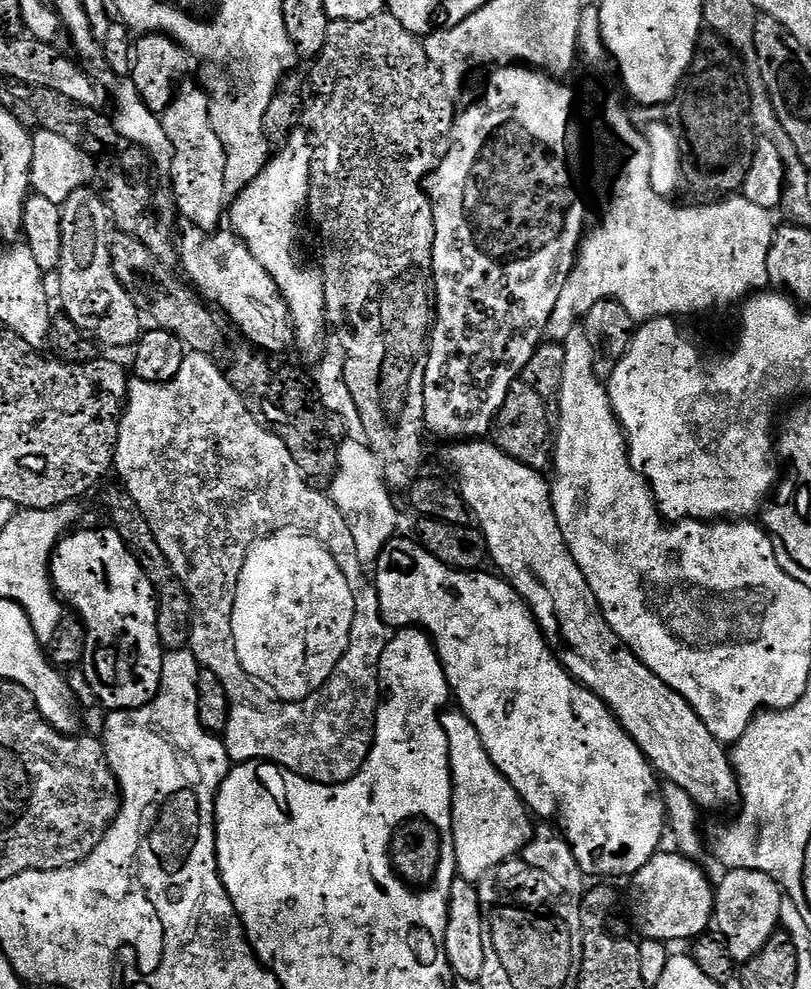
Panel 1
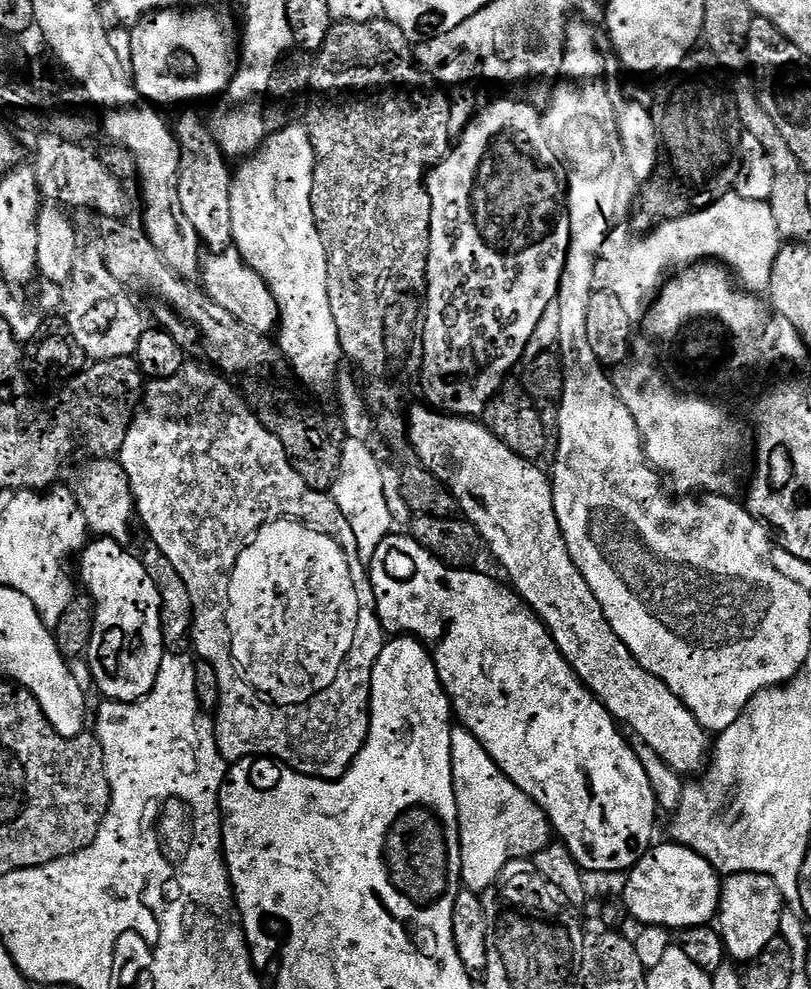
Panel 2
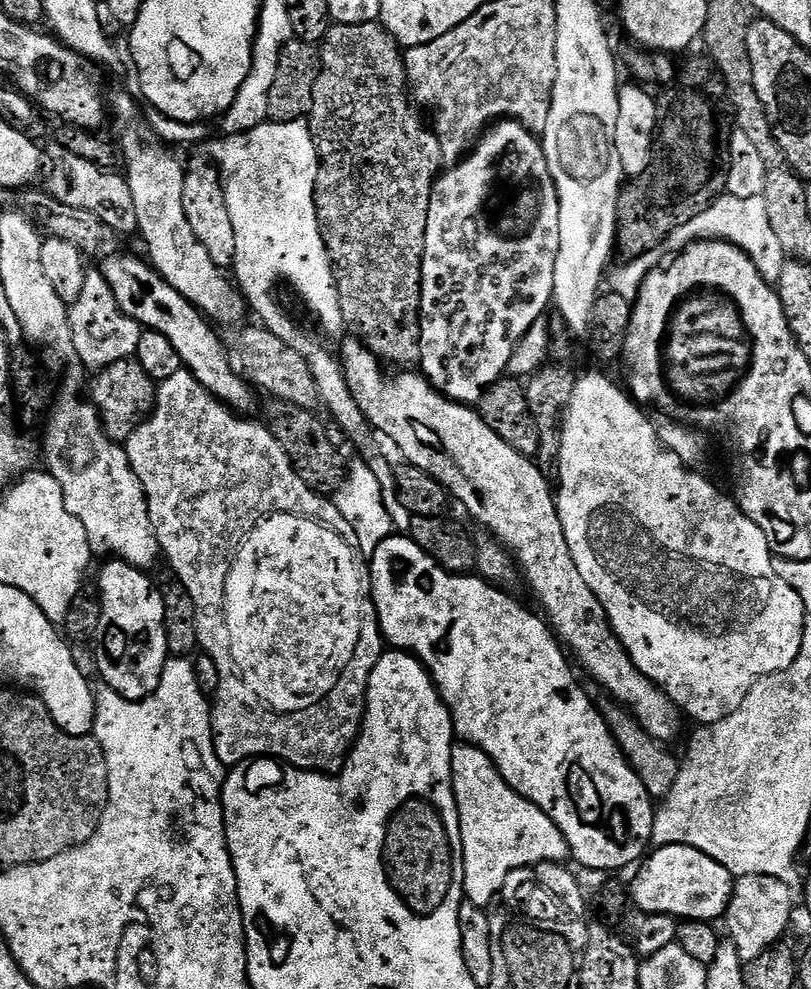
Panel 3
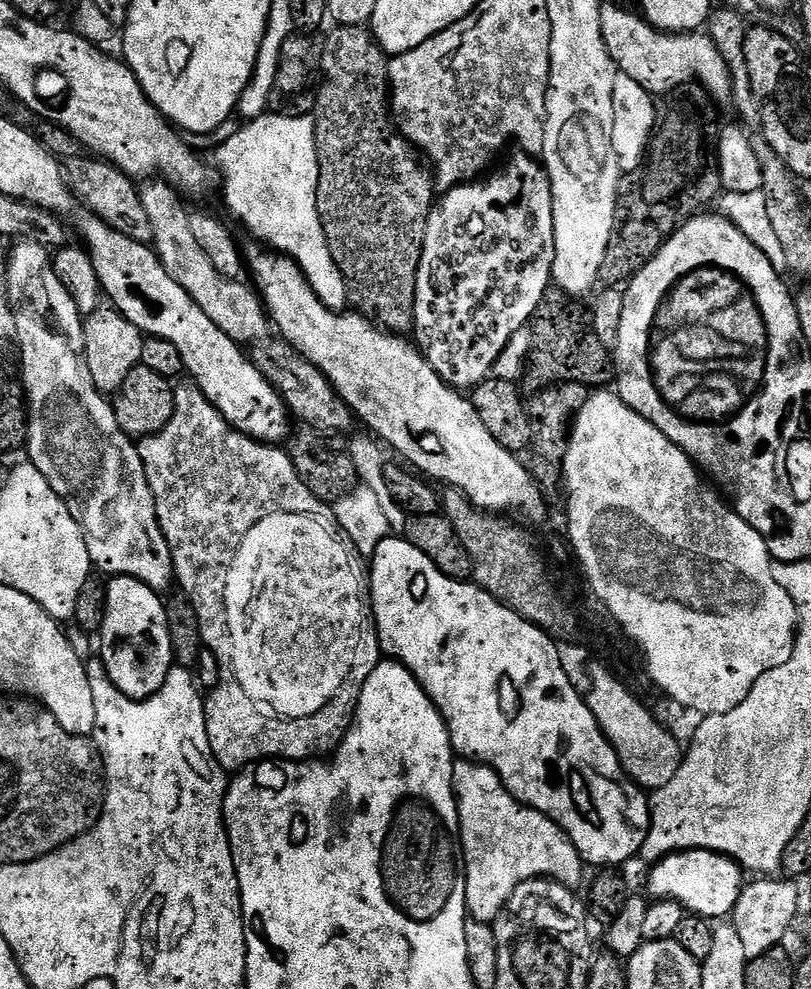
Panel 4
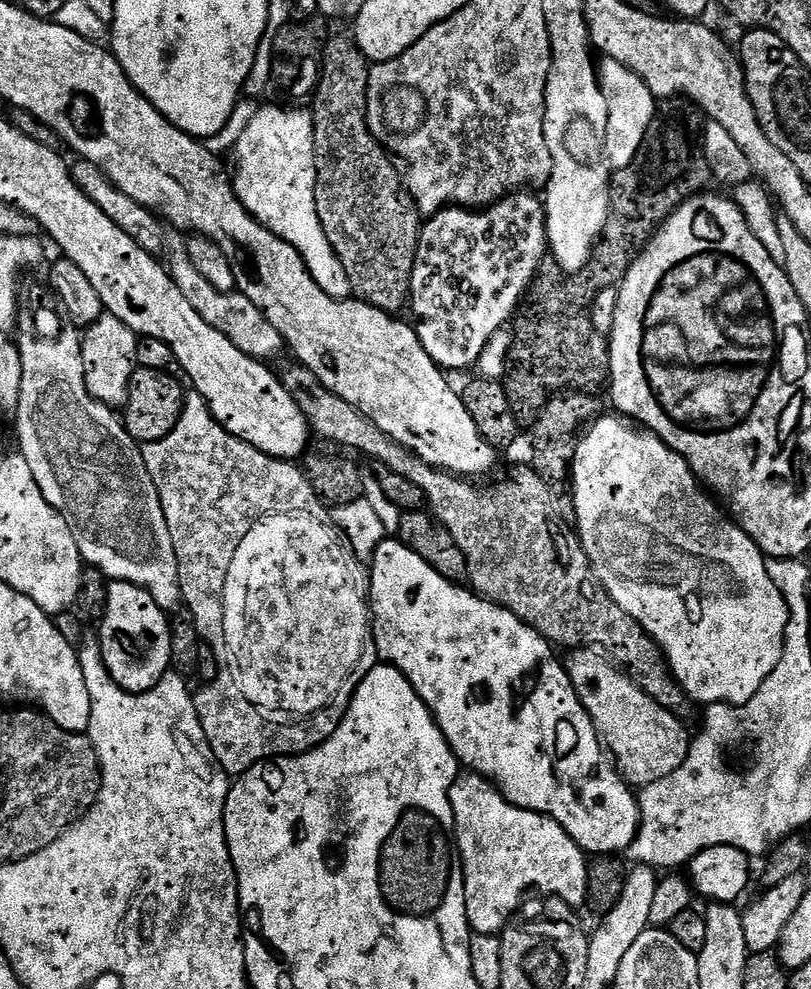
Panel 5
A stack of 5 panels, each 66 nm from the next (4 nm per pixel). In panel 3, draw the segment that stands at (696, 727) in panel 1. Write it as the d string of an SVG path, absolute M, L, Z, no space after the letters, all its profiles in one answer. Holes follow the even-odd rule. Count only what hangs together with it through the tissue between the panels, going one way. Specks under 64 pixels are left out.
M351 339L338 349L339 361L352 398L376 432L385 432L396 443L397 450L404 455L403 459L407 463L433 476L442 487L447 488L449 497L455 503L457 500L488 531L485 533L491 534L512 553L523 579L524 576L528 579L533 594L540 599L545 612L543 615L561 645L571 653L574 660L576 655L577 662L616 699L613 701L631 712L653 740L669 742L674 739L680 732L682 713L655 682L646 678L638 666L634 666L628 651L616 637L602 602L598 602L594 590L590 590L582 574L578 574L578 566L574 566L574 558L570 558L570 546L566 546L566 534L562 534L562 522L556 513L553 485L548 485L547 478L540 473L541 465L502 442L502 438L498 438L498 434L486 426L475 407L448 399L436 391L419 371L404 370L401 376L387 376L384 373L385 365L377 360L373 352L359 339Z

